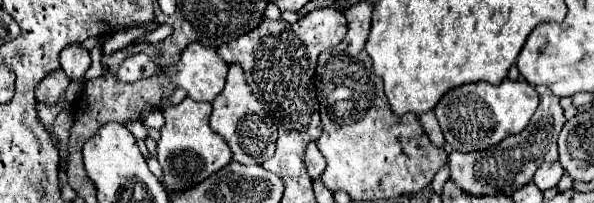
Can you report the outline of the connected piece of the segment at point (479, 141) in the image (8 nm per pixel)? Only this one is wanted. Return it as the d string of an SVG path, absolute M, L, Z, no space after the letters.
M504 79L500 85L490 85L486 81L460 85L440 99L434 113L444 133L444 139L456 151L470 153L488 149L490 145L500 143L504 137L520 133L528 125L536 107L538 93L530 83L526 83L524 79L518 81Z

